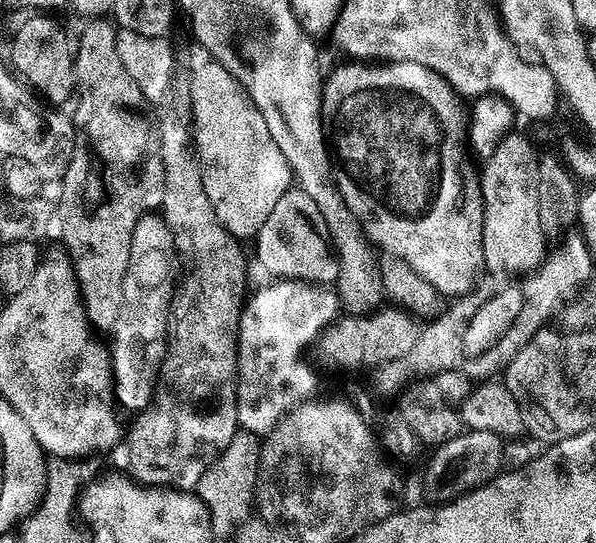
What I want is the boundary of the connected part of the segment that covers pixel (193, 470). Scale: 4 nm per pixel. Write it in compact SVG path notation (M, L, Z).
M174 73L170 77L169 85L165 88L163 101L160 103L161 115L155 118L157 131L157 143L159 144L159 156L163 162L163 200L159 207L159 213L165 219L167 228L173 237L173 246L179 255L179 281L173 292L173 303L169 309L169 336L165 347L165 359L161 370L157 374L157 383L153 386L153 400L147 409L140 411L133 422L133 427L128 427L123 438L123 450L129 453L128 473L145 486L167 486L175 490L192 491L199 484L203 472L207 472L209 465L221 455L223 448L231 444L231 440L237 435L237 331L241 328L241 311L247 301L247 289L245 290L245 254L241 251L242 243L219 224L219 216L215 216L215 208L211 208L211 200L207 200L207 192L203 188L203 176L201 164L197 160L196 153L191 152L193 141L193 105L191 104L191 88L189 78L186 75Z

